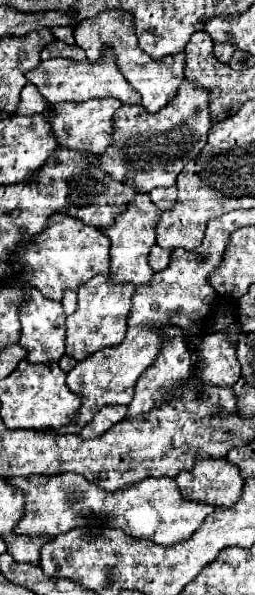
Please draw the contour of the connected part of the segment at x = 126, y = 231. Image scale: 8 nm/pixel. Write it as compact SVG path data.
M139 194L127 206L127 212L111 224L111 228L101 228L101 232L111 240L111 278L115 282L131 282L135 286L149 284L153 270L147 264L147 252L155 246L155 224L159 220L159 208L151 202L149 194Z

